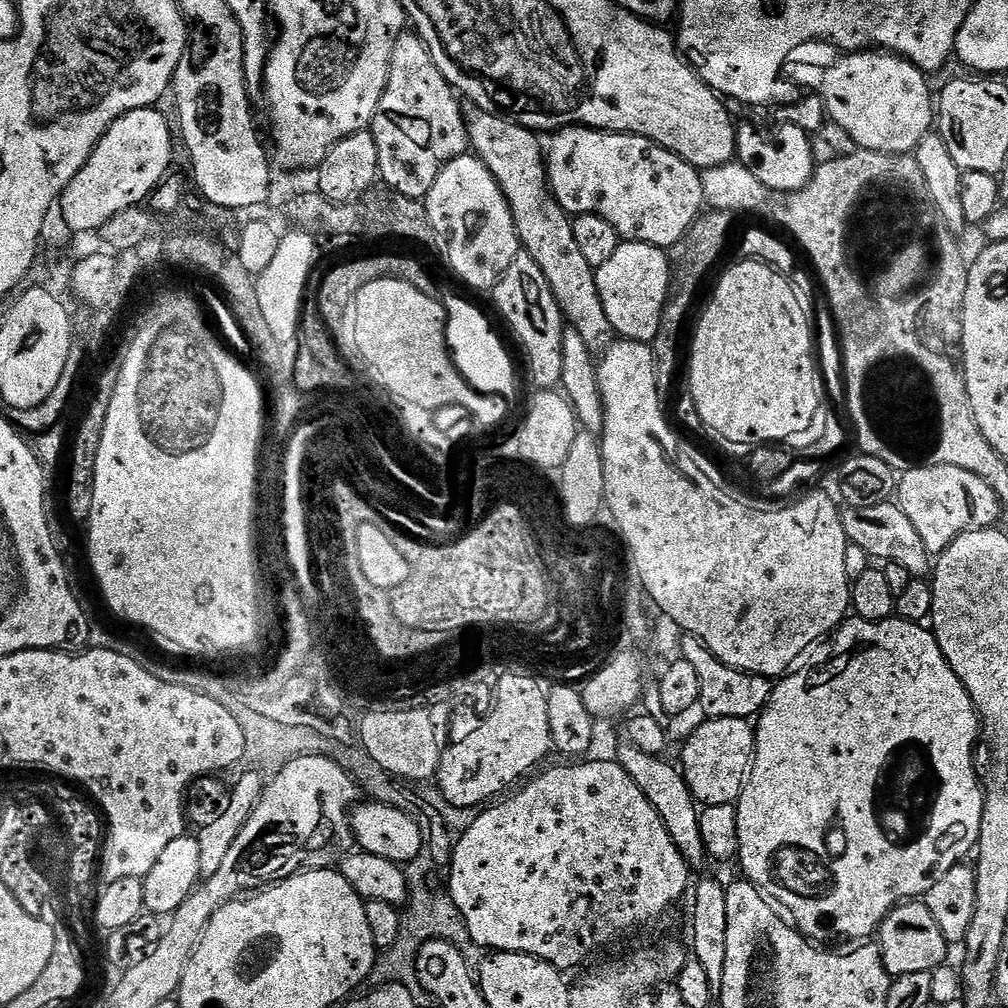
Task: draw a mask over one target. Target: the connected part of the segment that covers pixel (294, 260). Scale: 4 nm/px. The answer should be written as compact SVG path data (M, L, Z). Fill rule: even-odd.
M292 228L290 232L285 231L281 235L273 261L255 279L262 315L281 346L288 346L290 343L293 345L299 337L300 311L306 298L306 282L316 258L316 244L317 239L305 229Z

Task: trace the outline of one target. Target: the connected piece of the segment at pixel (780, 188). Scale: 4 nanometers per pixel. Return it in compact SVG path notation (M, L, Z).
M777 123L777 128L759 128L756 124L740 124L736 129L735 159L758 178L769 193L787 194L805 188L818 165L812 153L809 133L798 130L798 126Z

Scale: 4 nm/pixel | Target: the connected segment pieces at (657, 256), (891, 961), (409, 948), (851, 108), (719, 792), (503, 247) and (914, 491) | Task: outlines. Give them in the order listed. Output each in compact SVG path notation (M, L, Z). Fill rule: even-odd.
M637 240L620 243L614 255L596 269L596 285L602 298L602 310L606 310L609 329L616 332L617 337L651 345L658 334L671 283L672 266L665 249Z
M905 902L896 905L892 913L880 924L878 947L888 975L895 978L902 974L931 972L949 959L950 945L942 934L934 914L930 914L927 903Z
M412 876L412 885L408 887L408 901L403 912L407 914L408 920L400 920L402 930L398 930L398 942L394 942L394 946L387 948L372 967L372 972L366 981L369 989L384 987L380 982L380 968L384 968L384 976L392 976L392 984L401 984L406 990L410 990L410 994L417 1002L427 1001L429 994L416 973L416 955L423 945L420 940L426 942L424 936L430 937L431 940L445 940L447 936L452 936L450 943L460 940L460 944L464 944L464 949L460 953L469 962L479 962L484 959L485 949L479 948L474 938L470 938L470 934L464 936L466 922L460 924L462 914L449 891L448 882L440 884L436 876L432 876L432 880L428 880L428 876Z
M861 50L841 57L829 68L820 64L789 63L787 79L820 96L831 123L842 126L842 130L854 138L857 149L889 152L895 156L915 153L918 142L934 128L934 92L928 89L926 73L887 50Z
M704 718L701 721L689 734L678 759L684 781L690 786L692 797L701 805L735 804L740 799L740 792L748 779L748 770L752 766L756 746L753 725L742 718Z
M465 154L449 160L438 174L434 186L430 186L423 205L428 211L433 233L439 239L440 236L444 239L444 248L448 251L448 264L456 271L457 278L465 280L472 288L495 288L502 274L506 274L506 266L514 262L514 258L522 249L508 200L488 167L475 154Z
M922 466L903 473L898 480L898 505L931 554L945 552L963 532L991 528L1002 520L998 494L978 474L962 470L962 466Z

